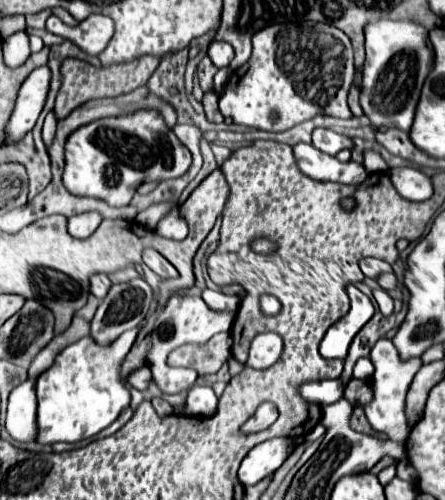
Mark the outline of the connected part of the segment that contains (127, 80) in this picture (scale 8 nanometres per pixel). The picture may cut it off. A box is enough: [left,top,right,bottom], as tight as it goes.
[56,57,160,119]

